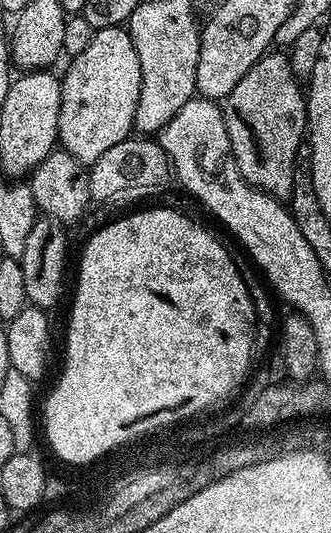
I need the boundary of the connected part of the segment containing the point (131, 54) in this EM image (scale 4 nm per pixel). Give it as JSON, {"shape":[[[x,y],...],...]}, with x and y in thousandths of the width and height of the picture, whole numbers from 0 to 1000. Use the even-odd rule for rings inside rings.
{"shape":[[[338,47],[290,56],[275,81],[263,81],[260,92],[239,96],[239,103],[218,109],[205,120],[184,144],[184,191],[166,216],[172,263],[181,278],[227,291],[227,298],[239,298],[248,310],[266,313],[287,298],[299,298],[299,291],[311,291],[311,283],[347,276],[347,268],[393,263],[405,248],[402,225],[426,161],[420,103],[408,103],[408,81],[396,81],[387,53]]]}

